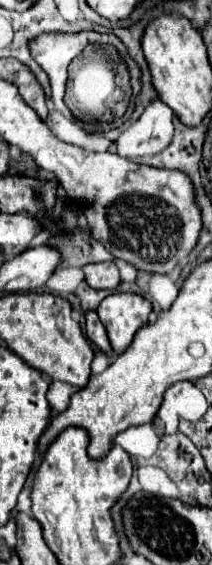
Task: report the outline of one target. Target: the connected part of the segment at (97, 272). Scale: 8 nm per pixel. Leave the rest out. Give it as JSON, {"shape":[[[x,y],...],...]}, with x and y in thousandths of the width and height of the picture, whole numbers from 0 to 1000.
{"shape":[[[533,462],[420,465],[392,473],[392,483],[401,483],[410,504],[439,512],[542,512],[571,497],[561,476],[542,473]]]}

